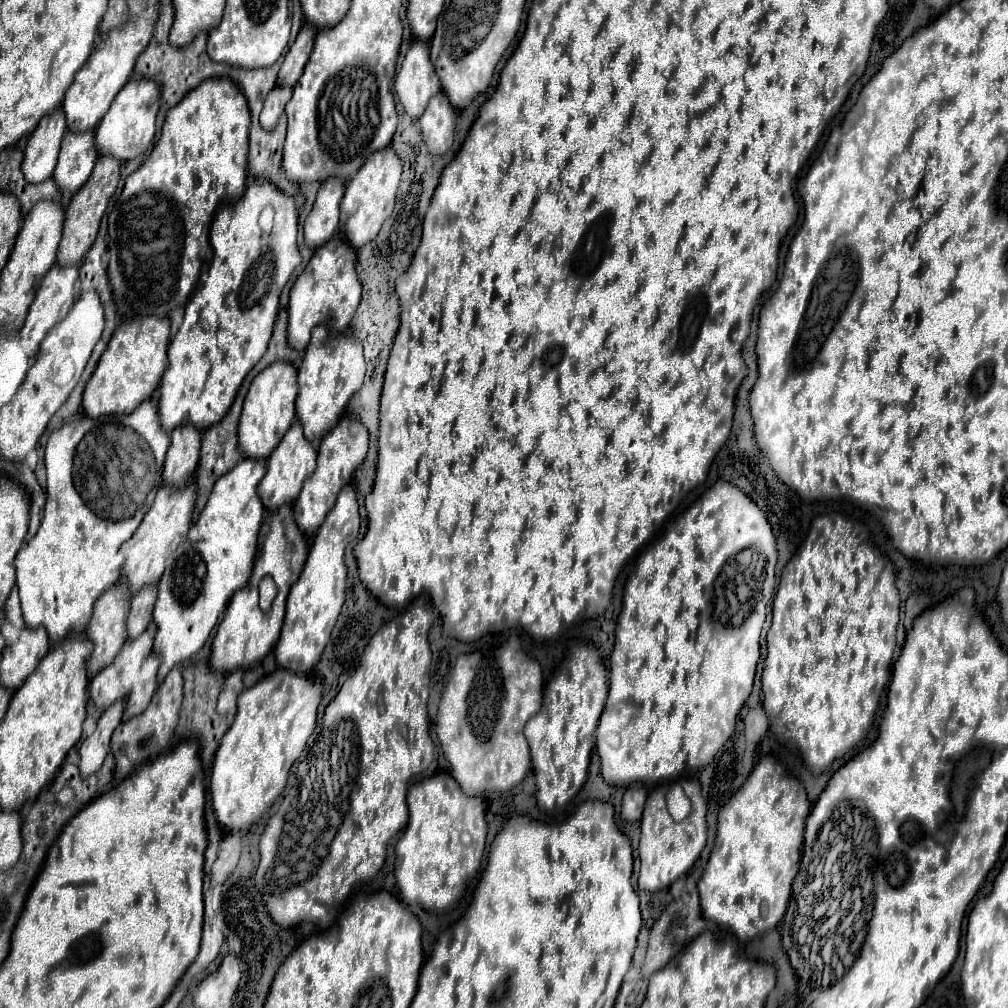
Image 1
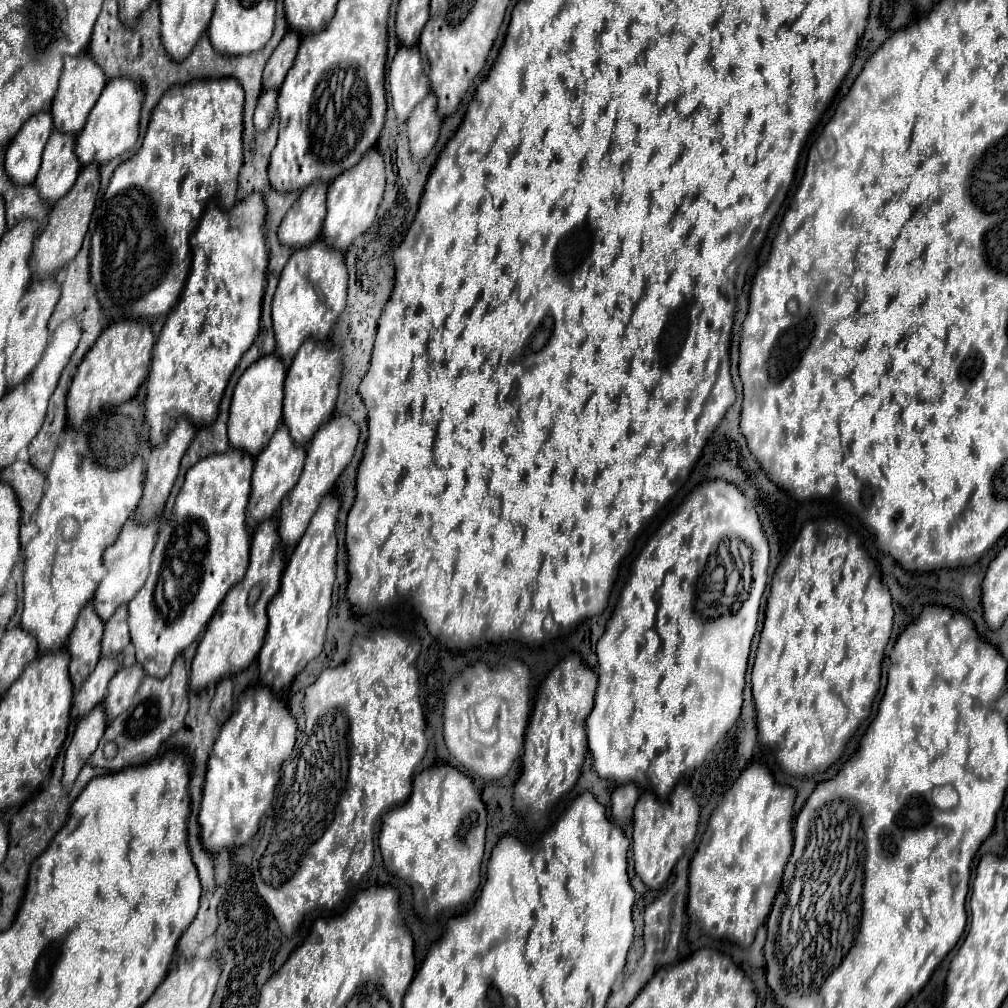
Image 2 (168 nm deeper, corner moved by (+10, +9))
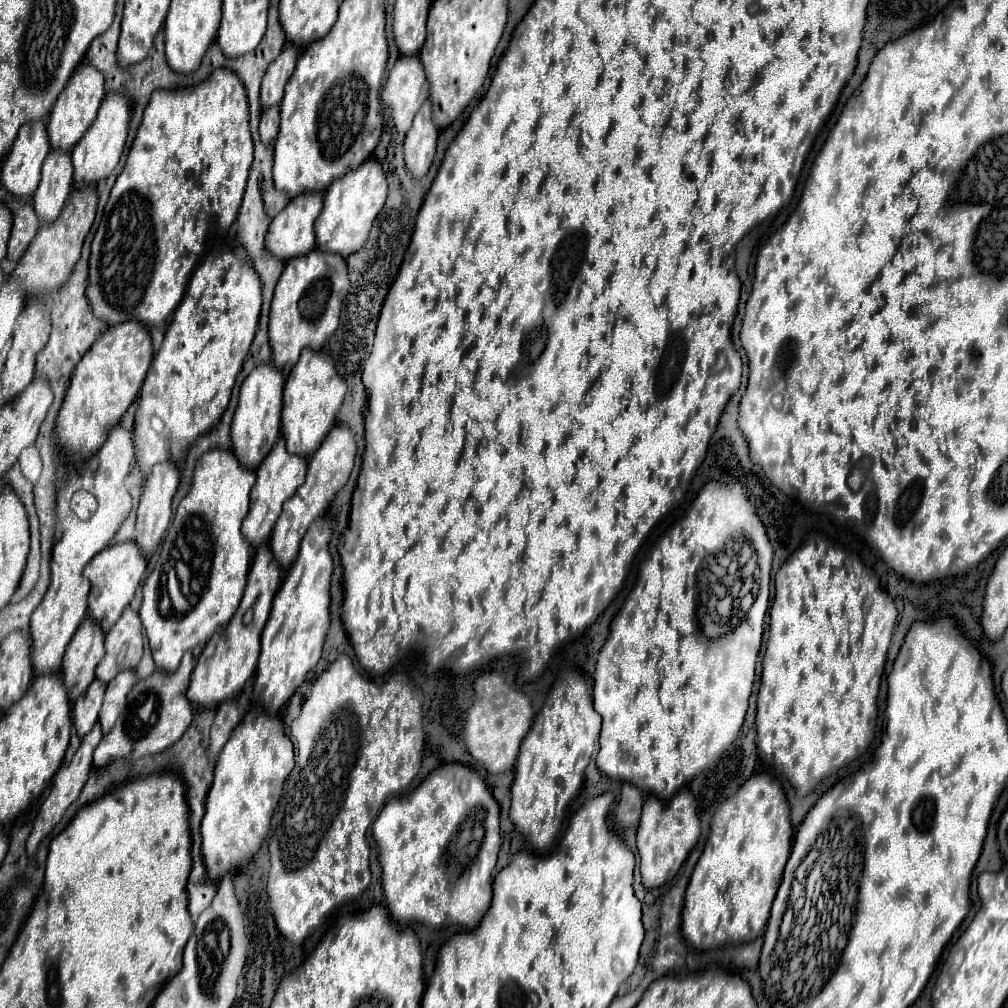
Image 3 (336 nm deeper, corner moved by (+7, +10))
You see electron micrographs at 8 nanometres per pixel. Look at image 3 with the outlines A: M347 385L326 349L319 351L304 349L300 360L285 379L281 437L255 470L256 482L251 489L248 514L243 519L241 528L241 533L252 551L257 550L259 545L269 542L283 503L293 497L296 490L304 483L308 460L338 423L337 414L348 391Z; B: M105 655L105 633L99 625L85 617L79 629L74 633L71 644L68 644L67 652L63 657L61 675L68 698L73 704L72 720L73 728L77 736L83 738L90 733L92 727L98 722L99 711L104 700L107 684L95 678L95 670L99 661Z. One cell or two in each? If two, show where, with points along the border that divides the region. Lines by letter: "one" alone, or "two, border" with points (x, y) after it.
A: two, border (281, 437), (284, 440), (284, 447), (290, 453), (303, 456), (307, 460)
B: two, border (94, 677), (82, 694), (72, 703)

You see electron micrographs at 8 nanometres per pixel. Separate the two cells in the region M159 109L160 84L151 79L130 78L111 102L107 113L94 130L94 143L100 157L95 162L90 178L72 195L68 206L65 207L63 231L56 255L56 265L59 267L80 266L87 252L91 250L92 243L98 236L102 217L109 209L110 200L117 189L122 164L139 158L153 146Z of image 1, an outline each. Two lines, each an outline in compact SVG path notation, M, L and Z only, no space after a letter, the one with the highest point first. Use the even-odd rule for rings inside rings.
M130 78L94 130L94 143L100 155L110 155L124 163L149 152L156 136L155 122L159 109L160 84L151 79Z
M100 155L95 162L90 178L79 191L72 195L67 207L65 207L65 219L59 247L56 255L56 265L59 267L80 266L87 252L91 250L92 243L96 240L102 217L109 209L111 198L115 194L120 179L120 169L123 162L110 155Z

